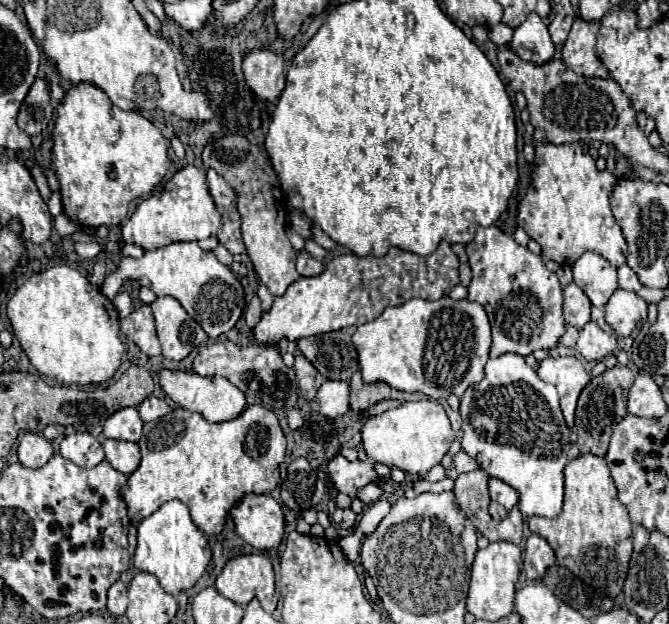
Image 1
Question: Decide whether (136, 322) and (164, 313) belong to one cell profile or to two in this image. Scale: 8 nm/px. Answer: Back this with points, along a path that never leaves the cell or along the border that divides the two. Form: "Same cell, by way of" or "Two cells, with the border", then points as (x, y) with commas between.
Two cells, with the border (151, 306), (151, 309), (153, 310), (153, 315), (155, 316), (156, 332), (161, 344), (162, 355)

